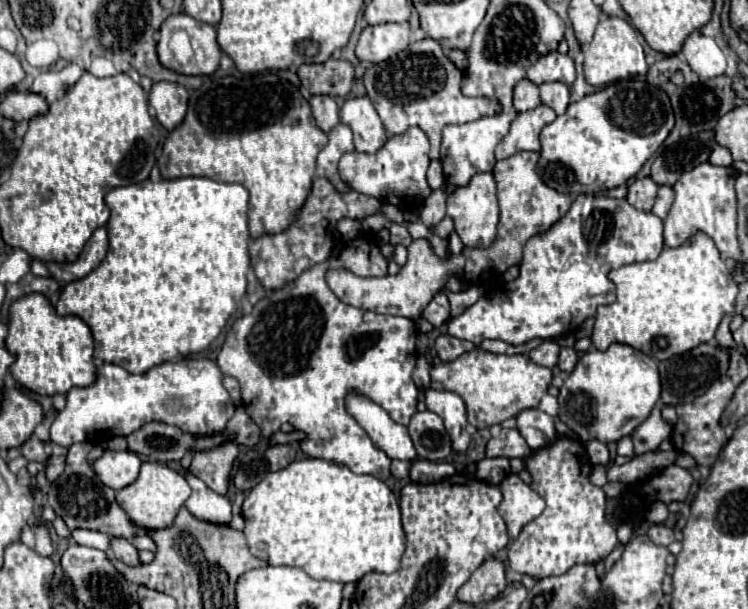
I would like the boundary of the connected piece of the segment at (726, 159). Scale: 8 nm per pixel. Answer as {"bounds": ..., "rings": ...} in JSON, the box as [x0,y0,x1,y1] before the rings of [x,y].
{"bounds":[710,146,732,168],"rings":[[[714,146],[712,154],[710,154],[710,164],[730,168],[732,166],[732,156],[730,156],[730,152],[724,146]]]}

